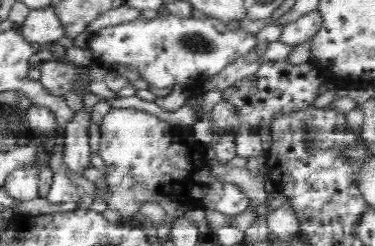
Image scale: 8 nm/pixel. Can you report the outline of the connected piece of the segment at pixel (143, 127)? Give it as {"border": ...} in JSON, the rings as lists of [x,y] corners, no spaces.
{"border":[[[113,107],[100,123],[98,149],[105,162],[103,180],[107,190],[97,189],[93,200],[105,200],[107,209],[119,212],[128,224],[142,225],[147,216],[141,214],[141,204],[161,202],[163,196],[187,210],[199,206],[201,210],[206,208],[227,214],[231,219],[247,211],[253,213],[253,222],[257,216],[267,216],[271,212],[265,204],[268,194],[263,202],[256,202],[239,185],[223,181],[207,159],[207,146],[195,138],[192,126],[173,125],[135,107]]]}

